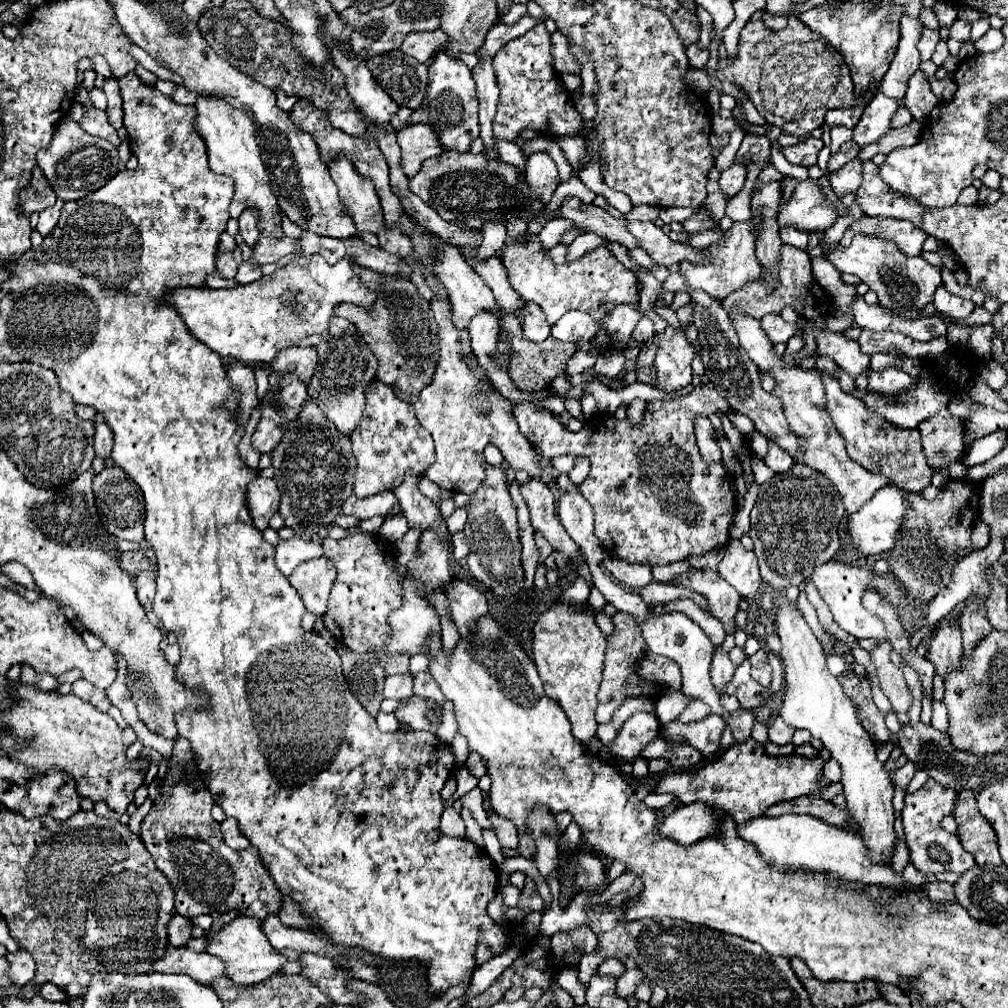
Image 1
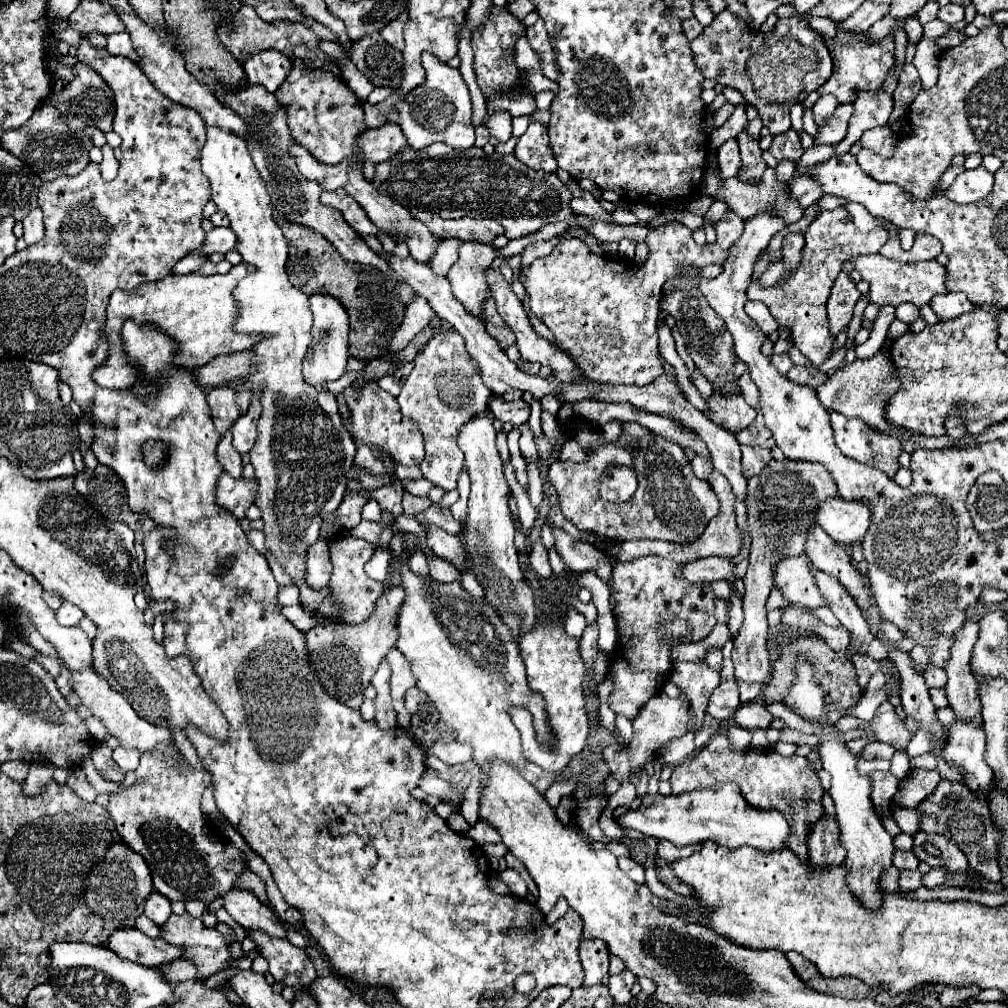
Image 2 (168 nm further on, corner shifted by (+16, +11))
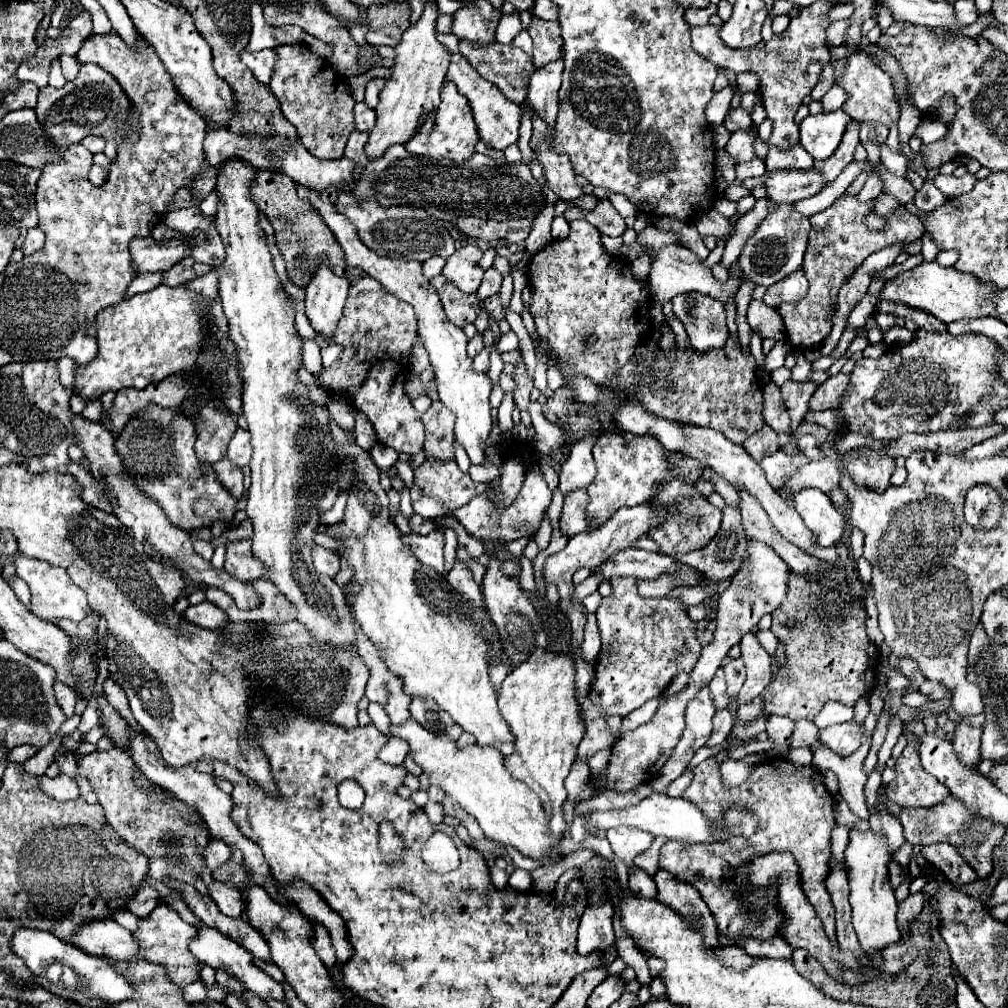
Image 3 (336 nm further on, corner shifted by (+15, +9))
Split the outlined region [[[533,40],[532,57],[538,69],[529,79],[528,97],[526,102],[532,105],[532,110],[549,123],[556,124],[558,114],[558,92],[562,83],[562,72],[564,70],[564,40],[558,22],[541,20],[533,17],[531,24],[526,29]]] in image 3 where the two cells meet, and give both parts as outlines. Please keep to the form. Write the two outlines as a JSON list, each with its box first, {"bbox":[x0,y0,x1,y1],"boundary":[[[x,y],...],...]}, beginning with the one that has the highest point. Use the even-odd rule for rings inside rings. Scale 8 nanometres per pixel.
[{"bbox":[526,17,564,67],"boundary":[[[533,17],[526,29],[533,40],[532,57],[536,66],[543,67],[557,60],[564,47],[561,28],[558,22]]]},{"bbox":[526,49,564,124],"boundary":[[[564,49],[557,60],[538,67],[536,73],[529,79],[528,97],[526,102],[532,105],[532,110],[549,123],[556,124],[558,114],[558,92],[562,83],[564,70]]]}]

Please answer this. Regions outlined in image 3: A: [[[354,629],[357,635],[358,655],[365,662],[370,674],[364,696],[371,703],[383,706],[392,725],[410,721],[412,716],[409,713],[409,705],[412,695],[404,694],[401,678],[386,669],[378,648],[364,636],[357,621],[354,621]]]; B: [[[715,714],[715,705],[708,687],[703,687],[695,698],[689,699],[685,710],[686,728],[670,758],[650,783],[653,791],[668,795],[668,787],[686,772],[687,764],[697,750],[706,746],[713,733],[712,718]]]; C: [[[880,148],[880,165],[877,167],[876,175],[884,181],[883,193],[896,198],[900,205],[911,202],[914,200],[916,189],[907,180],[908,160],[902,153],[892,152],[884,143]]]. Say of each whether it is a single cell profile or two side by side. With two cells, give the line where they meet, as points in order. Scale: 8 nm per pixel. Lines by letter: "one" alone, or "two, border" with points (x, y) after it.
A: one
B: one
C: two, border (880, 165), (884, 165), (892, 173), (906, 179)

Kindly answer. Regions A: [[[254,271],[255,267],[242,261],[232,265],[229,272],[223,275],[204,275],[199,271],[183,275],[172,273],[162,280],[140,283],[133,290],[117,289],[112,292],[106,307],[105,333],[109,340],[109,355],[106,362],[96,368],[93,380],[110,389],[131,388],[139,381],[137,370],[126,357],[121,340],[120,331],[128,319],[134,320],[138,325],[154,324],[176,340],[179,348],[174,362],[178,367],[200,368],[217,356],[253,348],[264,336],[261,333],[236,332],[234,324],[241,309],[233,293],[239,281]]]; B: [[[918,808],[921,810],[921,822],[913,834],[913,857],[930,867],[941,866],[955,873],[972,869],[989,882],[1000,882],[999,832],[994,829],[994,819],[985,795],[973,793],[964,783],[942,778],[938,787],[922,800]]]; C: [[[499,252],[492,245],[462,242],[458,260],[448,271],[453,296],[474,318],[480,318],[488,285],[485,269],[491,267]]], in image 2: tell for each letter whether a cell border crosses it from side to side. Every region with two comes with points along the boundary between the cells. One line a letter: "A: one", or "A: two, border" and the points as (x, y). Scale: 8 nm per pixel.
A: one
B: two, border (919, 829), (935, 831), (944, 835), (964, 854), (969, 868)
C: one

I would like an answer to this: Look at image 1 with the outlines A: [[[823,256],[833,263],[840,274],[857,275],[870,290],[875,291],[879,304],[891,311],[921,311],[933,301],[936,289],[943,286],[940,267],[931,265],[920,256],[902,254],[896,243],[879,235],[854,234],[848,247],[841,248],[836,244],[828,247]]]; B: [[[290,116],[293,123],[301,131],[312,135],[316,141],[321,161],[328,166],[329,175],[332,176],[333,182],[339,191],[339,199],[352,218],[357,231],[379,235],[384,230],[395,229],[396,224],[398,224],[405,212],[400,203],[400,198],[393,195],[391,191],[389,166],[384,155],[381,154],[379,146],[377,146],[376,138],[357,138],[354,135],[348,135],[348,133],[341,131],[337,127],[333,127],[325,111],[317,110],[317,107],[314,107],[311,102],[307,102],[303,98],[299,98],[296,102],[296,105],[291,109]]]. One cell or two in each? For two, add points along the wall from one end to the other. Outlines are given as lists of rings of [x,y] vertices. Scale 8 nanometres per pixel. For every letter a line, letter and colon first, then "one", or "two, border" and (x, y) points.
A: one
B: two, border (325, 164), (342, 154), (373, 185), (381, 207), (382, 220), (387, 229)

